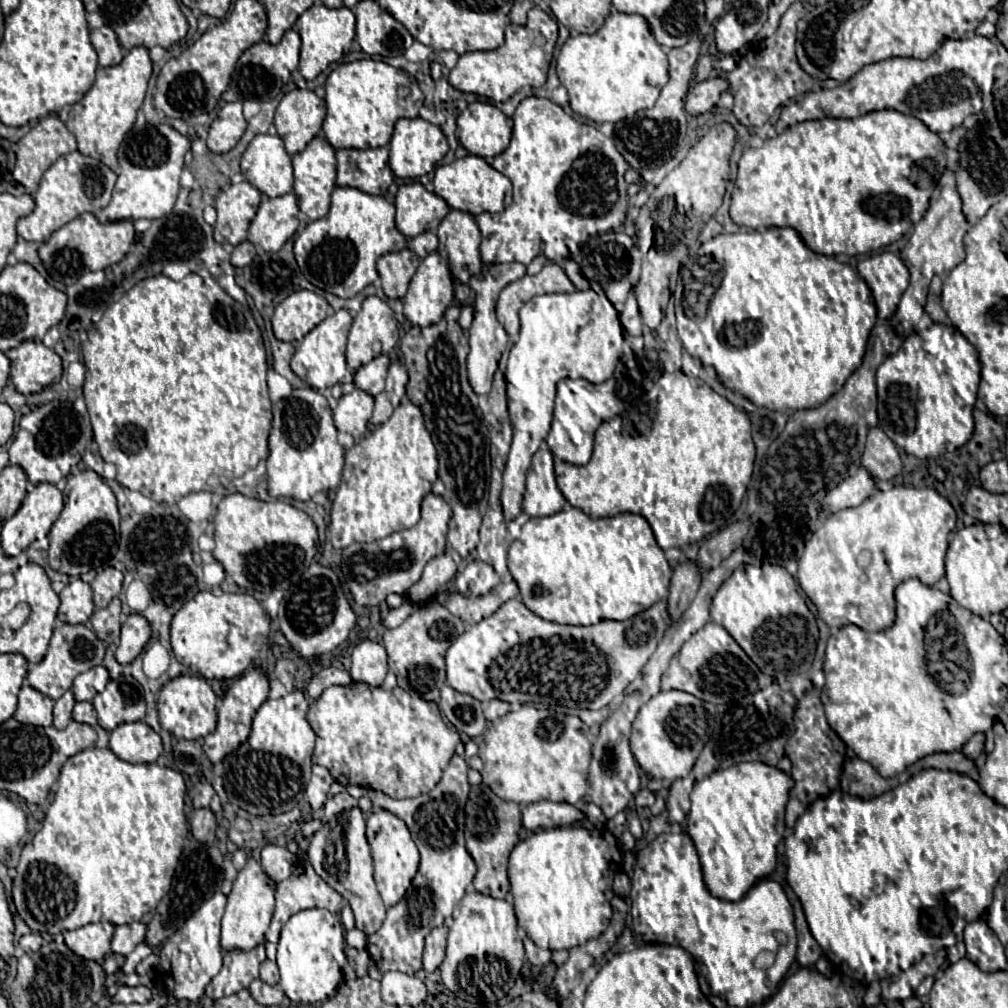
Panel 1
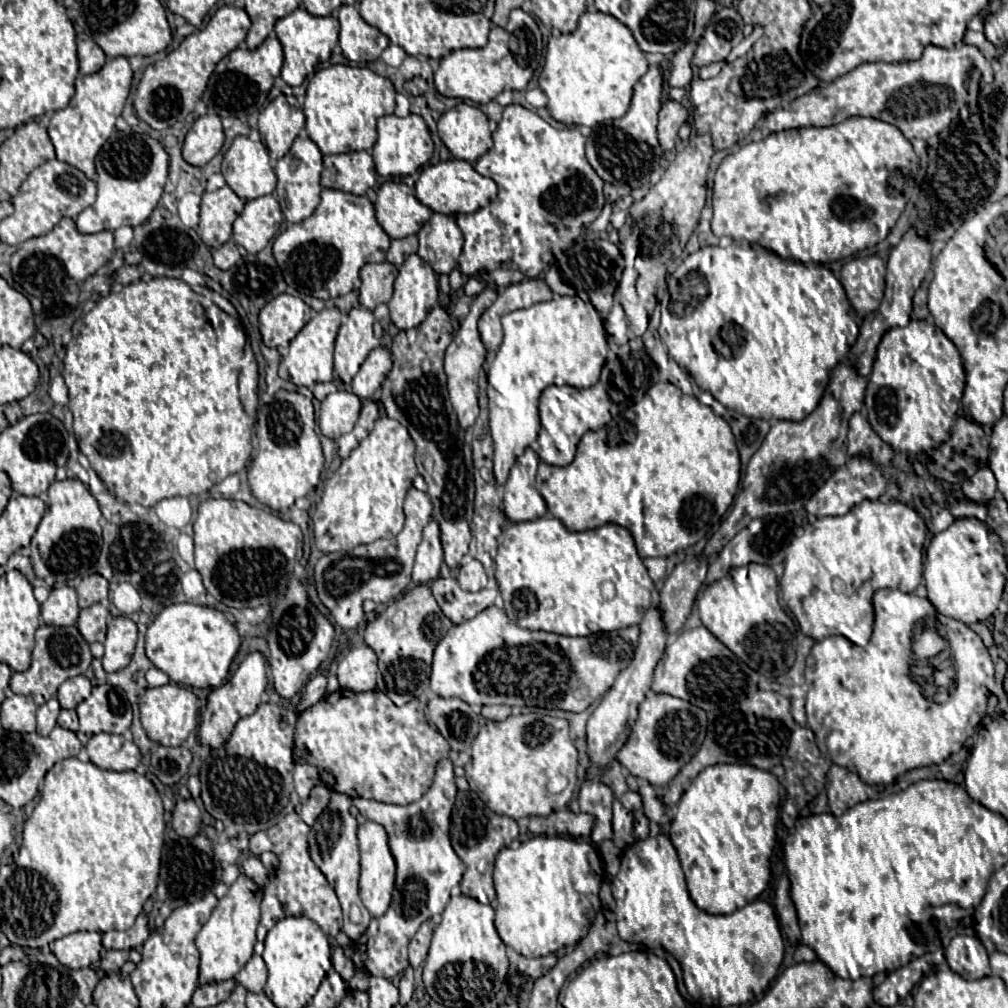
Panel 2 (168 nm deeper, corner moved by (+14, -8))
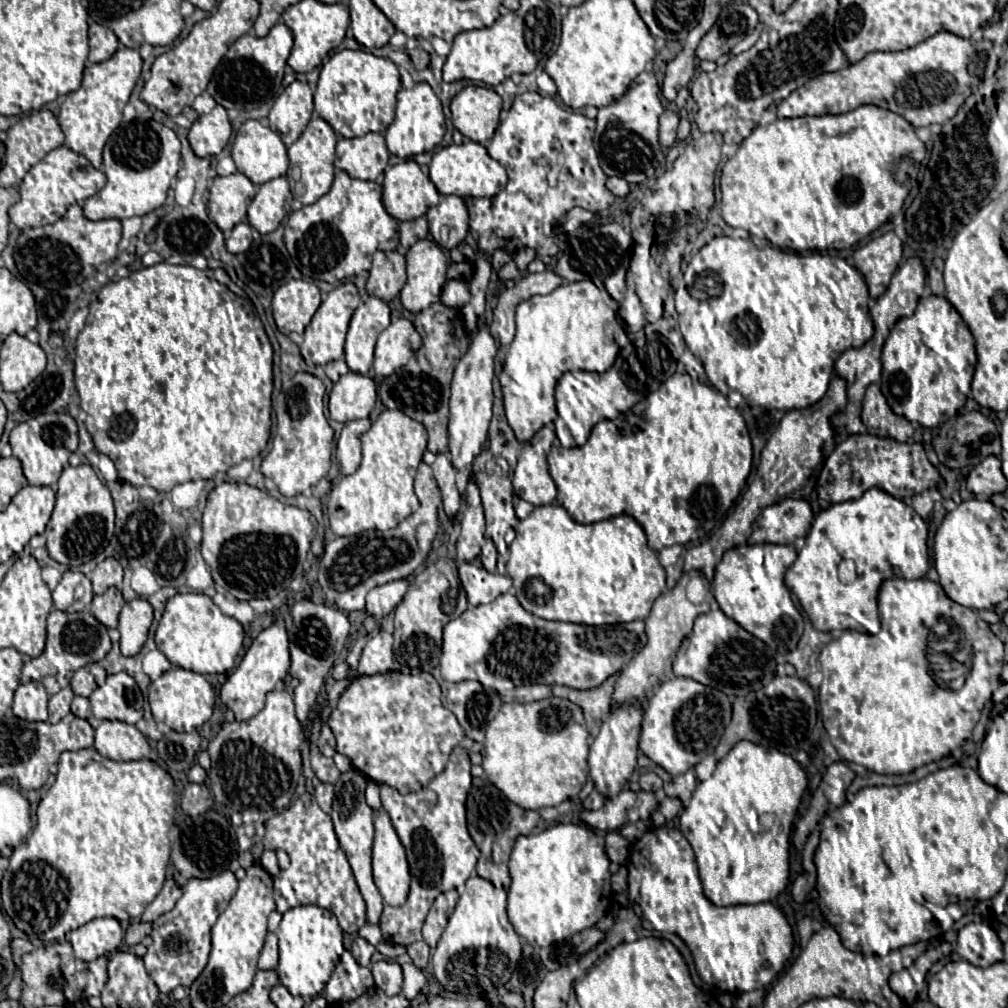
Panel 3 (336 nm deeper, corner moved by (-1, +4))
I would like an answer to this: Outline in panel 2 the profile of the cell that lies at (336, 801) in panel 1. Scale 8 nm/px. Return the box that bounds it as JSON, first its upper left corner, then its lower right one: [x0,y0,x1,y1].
[301,786,331,826]

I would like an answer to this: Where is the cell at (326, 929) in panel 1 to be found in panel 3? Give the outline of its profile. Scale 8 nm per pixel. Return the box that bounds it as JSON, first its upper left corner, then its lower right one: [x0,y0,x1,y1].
[276,906,344,998]

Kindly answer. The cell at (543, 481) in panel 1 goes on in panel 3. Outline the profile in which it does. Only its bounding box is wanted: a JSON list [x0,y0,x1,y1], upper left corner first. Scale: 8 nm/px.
[512,428,556,506]

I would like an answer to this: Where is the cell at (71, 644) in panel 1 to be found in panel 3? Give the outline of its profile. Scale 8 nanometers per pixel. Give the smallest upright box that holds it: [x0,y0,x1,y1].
[20,610,112,696]

